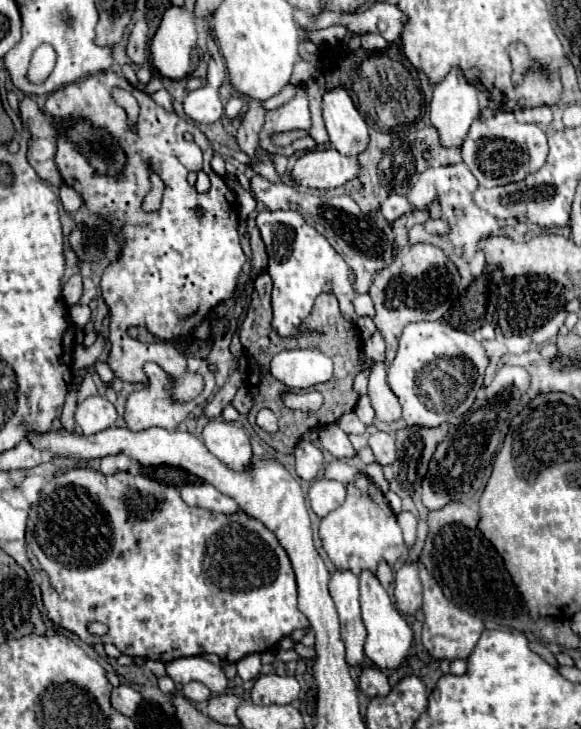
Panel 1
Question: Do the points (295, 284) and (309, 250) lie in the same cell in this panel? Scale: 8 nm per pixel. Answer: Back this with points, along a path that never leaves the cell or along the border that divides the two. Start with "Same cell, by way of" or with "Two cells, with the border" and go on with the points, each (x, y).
Same cell, by way of (296, 280)

